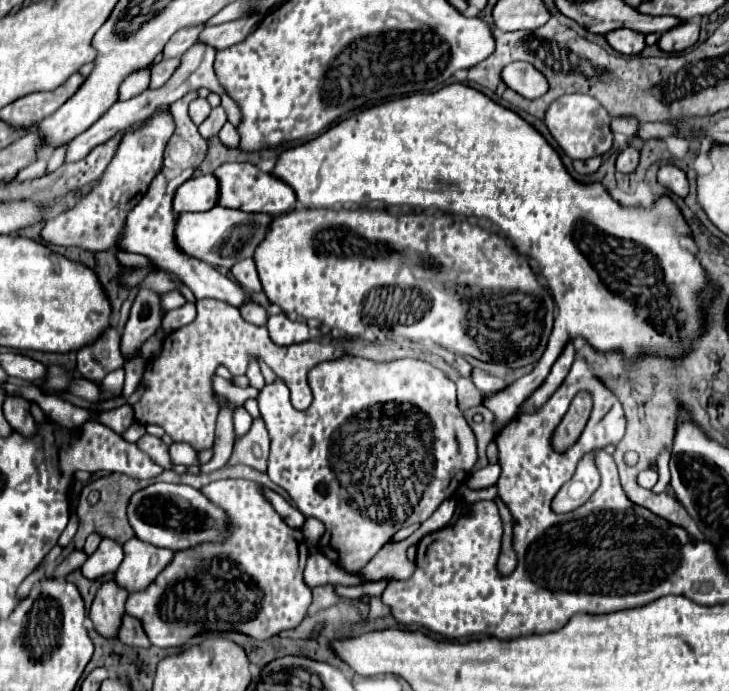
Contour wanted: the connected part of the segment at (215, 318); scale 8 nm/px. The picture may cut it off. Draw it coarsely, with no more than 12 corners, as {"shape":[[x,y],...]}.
{"shape":[[196,300],[142,376],[138,424],[208,450],[219,413],[212,374],[262,358],[300,411],[320,360],[344,350],[278,346],[236,306]]}

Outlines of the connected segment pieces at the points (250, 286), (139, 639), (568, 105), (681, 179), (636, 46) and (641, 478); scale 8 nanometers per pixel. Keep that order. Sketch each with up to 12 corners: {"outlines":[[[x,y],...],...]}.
{"outlines":[[[252,258],[232,266],[234,278],[250,292],[262,292]],[[122,616],[118,638],[128,646],[150,646],[138,618]],[[564,94],[544,124],[572,158],[612,146],[610,116],[592,96]],[[672,164],[660,166],[658,182],[676,196],[688,194],[686,174]],[[628,28],[612,30],[606,40],[616,52],[640,54],[644,34]],[[652,468],[638,474],[644,488],[652,488],[658,482],[658,472]]]}

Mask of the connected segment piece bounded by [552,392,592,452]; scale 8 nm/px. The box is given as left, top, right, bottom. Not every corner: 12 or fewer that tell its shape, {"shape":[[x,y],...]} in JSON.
{"shape":[[586,392],[574,396],[552,434],[552,450],[564,452],[578,440],[592,410]]}

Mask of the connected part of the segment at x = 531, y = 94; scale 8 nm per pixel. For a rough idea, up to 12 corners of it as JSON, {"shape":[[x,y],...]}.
{"shape":[[528,62],[508,64],[502,78],[528,100],[548,92],[546,76]]}

